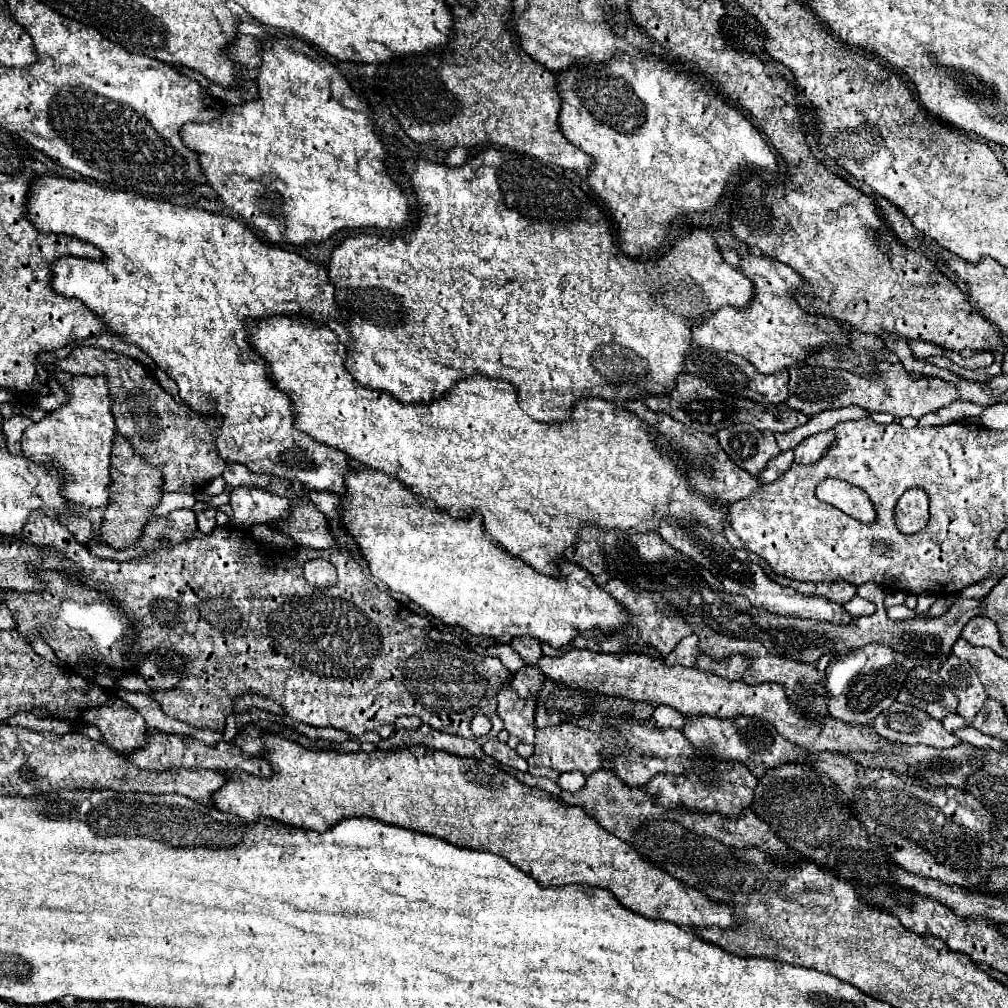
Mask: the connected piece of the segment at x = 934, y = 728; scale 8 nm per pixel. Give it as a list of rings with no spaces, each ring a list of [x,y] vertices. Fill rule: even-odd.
[[[900,702],[880,712],[874,720],[874,728],[880,736],[904,744],[926,744],[934,748],[952,748],[960,744],[956,734],[944,730],[944,726],[924,710]]]

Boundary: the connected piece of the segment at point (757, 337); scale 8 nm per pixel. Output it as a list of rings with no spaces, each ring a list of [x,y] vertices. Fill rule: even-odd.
[[[742,254],[740,272],[754,284],[754,298],[746,308],[720,308],[714,316],[692,330],[692,342],[734,352],[752,362],[762,374],[774,374],[784,368],[806,364],[808,354],[822,344],[846,344],[846,328],[824,314],[806,312],[798,296],[806,298],[810,286],[790,266],[762,254]]]

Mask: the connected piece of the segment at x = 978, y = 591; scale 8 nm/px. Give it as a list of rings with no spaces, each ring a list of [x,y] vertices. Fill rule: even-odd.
[[[990,576],[990,578],[986,578],[986,580],[982,580],[980,584],[972,584],[972,586],[968,586],[966,590],[962,590],[960,596],[962,596],[962,598],[984,598],[996,584],[998,584],[998,578]]]

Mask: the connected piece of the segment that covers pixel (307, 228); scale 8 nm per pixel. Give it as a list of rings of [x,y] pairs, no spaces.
[[[264,34],[258,42],[262,42],[262,64],[256,68],[258,98],[240,106],[228,106],[214,122],[188,122],[180,130],[182,142],[198,152],[208,184],[228,208],[240,214],[248,226],[262,230],[270,242],[322,242],[344,228],[404,228],[410,208],[402,190],[386,174],[386,152],[374,134],[368,104],[304,40]]]

